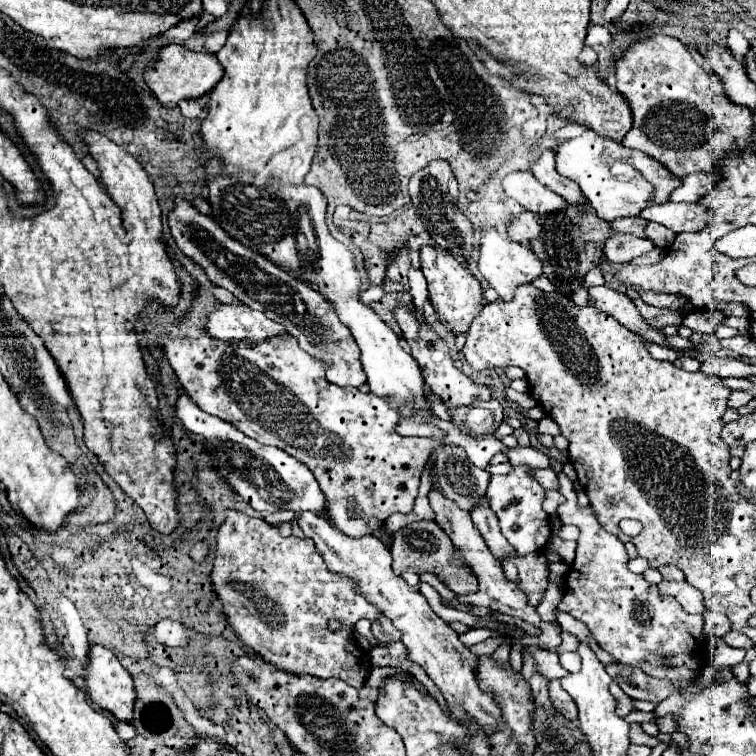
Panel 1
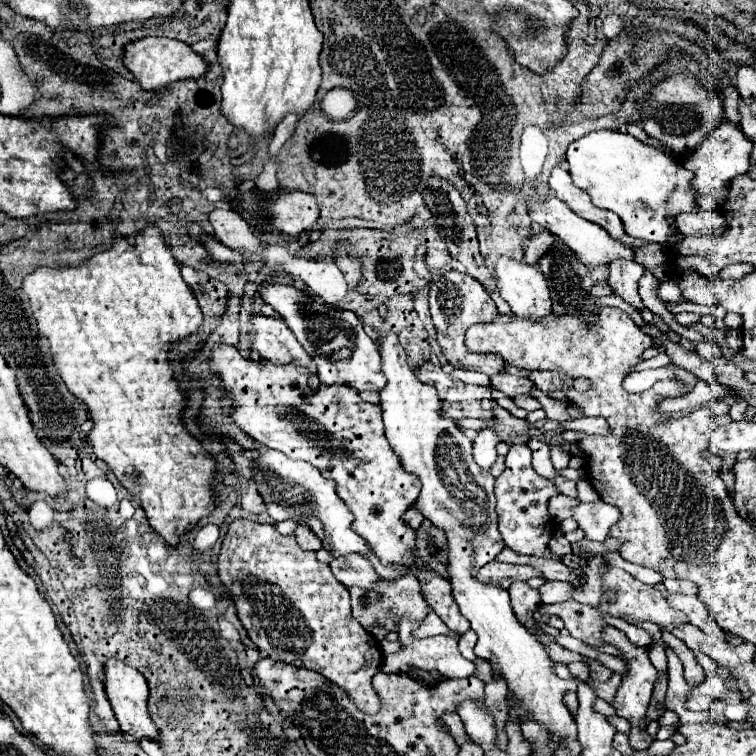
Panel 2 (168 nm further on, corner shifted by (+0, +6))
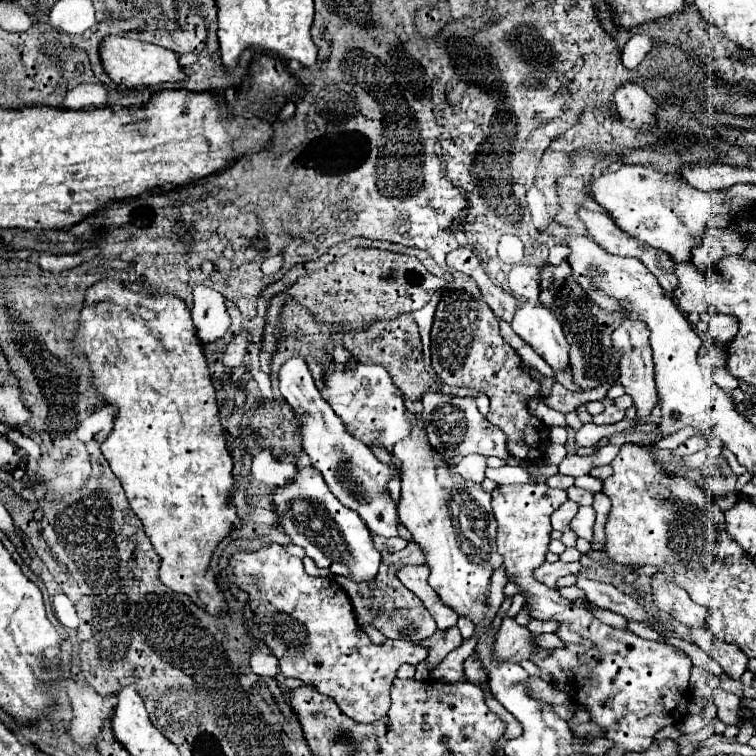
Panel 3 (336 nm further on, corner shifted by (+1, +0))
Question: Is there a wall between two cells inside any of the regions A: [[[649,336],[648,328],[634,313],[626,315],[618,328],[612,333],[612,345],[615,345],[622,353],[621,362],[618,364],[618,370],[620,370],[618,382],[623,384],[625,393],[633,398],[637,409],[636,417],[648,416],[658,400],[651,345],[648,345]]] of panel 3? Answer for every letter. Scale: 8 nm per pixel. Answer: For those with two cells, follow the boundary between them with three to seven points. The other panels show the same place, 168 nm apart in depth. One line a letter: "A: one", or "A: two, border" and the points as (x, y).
A: one

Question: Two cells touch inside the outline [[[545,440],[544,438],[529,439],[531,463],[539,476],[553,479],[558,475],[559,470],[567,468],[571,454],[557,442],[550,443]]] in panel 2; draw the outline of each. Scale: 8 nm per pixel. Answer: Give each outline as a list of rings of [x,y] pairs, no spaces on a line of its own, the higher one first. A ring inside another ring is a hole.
[[[544,438],[538,440],[529,439],[531,463],[539,476],[553,479],[558,475],[558,471],[556,471],[552,461],[550,461],[550,442],[545,442],[545,440]]]
[[[557,442],[550,443],[550,461],[556,471],[567,468],[570,458],[571,454],[566,448],[562,448]]]

